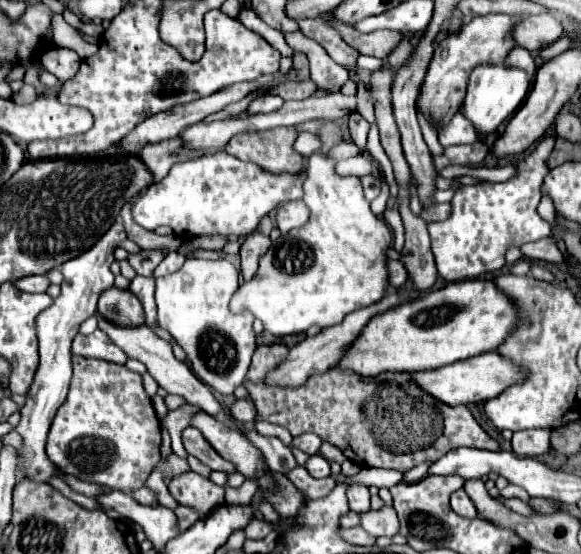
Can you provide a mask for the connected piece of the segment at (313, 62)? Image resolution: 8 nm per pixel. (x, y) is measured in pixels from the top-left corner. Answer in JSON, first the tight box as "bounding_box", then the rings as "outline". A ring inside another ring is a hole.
{"bounding_box":[284,30,350,92],"outline":[[[296,30],[296,32],[284,32],[284,38],[286,38],[286,42],[294,50],[304,52],[308,56],[310,68],[314,68],[314,70],[310,70],[310,78],[316,82],[318,88],[336,92],[350,78],[346,68],[342,68],[340,64],[332,62],[326,56],[326,52],[320,48],[320,44],[316,40],[306,38],[300,30]]]}

